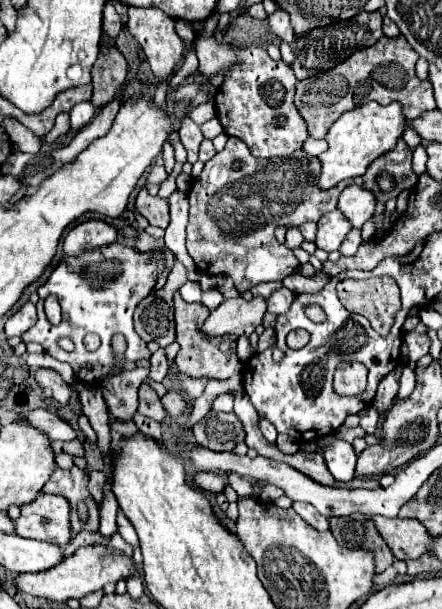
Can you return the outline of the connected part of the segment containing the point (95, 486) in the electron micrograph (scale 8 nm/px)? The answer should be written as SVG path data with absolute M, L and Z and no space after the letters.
M97 470L89 472L89 486L87 486L87 488L89 488L91 496L95 498L95 502L103 500L103 492L101 492L103 480L105 480L105 472L97 472Z

